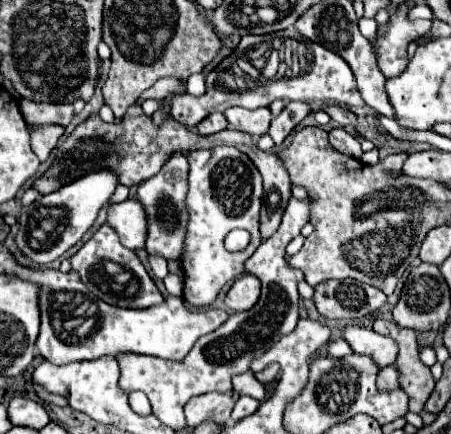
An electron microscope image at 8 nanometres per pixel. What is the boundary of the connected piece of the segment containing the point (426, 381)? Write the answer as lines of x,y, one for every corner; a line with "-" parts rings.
374,320
374,332
390,336
398,342
398,372
400,372
400,384
402,390
410,396
410,412
420,412
432,394
434,380
430,376
430,368
424,366
418,360
418,342
416,342
416,332
410,328
402,328
396,322
388,320

